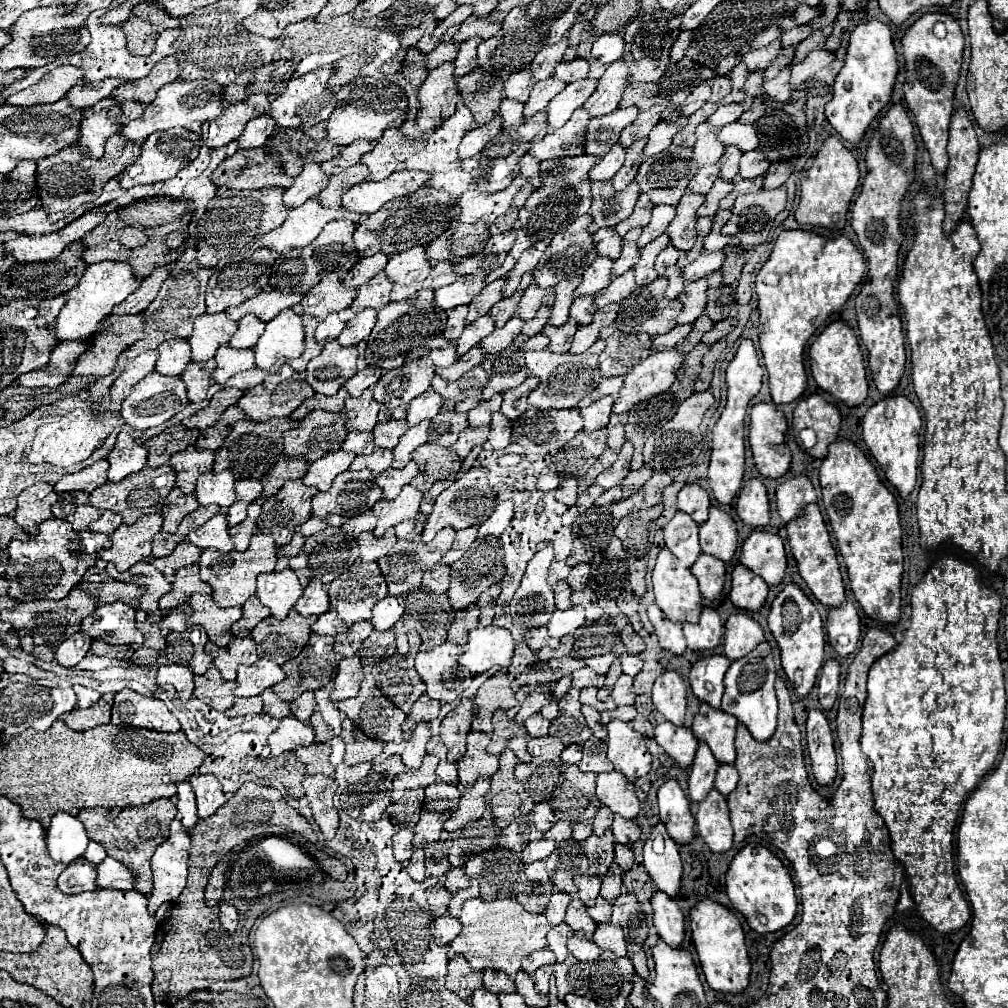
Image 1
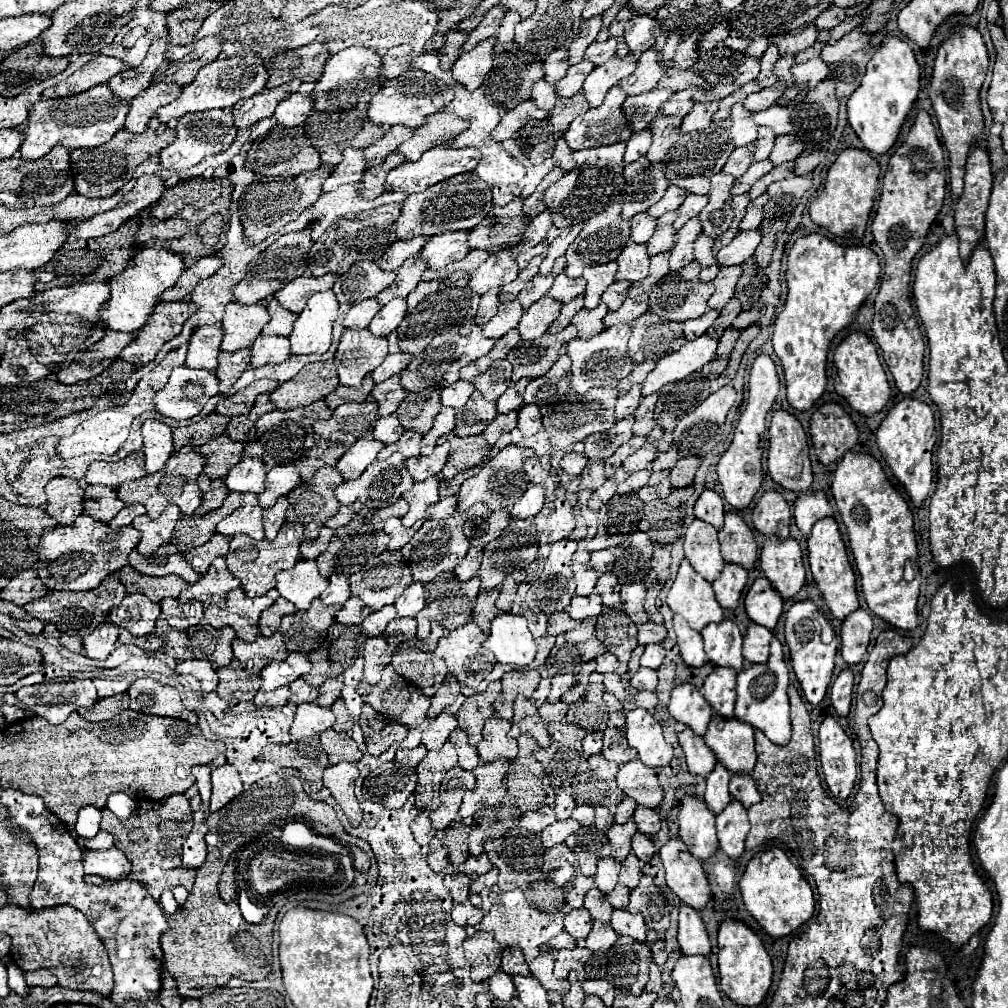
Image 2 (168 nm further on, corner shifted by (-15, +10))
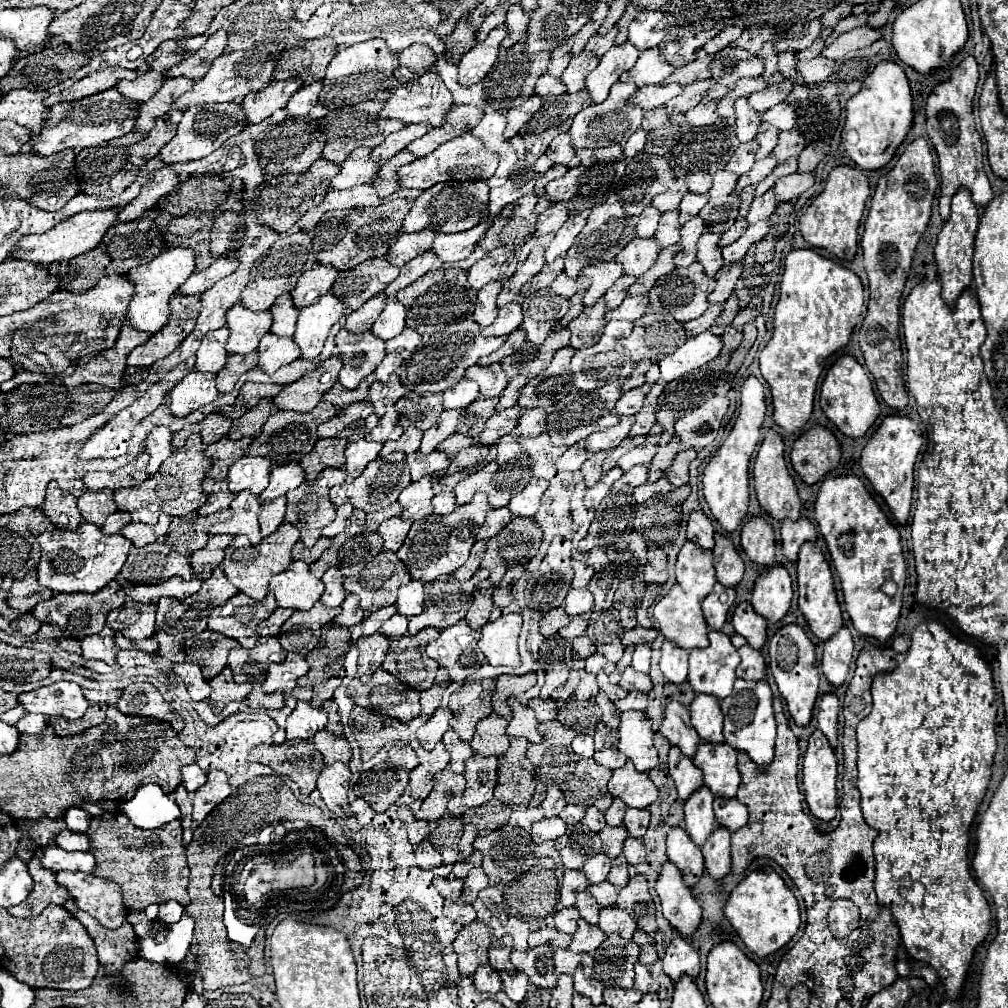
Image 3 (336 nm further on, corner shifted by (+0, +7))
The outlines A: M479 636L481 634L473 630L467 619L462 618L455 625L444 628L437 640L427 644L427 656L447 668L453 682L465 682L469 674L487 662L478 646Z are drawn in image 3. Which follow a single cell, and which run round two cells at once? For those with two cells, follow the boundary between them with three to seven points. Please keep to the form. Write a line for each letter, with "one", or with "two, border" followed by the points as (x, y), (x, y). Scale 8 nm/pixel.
A: one

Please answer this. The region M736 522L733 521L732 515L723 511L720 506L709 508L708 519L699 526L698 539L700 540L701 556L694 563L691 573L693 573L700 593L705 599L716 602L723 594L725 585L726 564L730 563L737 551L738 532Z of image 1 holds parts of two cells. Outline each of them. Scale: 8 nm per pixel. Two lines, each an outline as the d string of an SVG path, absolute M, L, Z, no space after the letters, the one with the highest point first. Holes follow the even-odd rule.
M720 506L709 508L708 519L699 526L698 539L702 552L723 563L730 563L737 551L738 532L732 515Z
M701 552L701 556L694 563L691 573L693 573L700 593L705 599L716 602L723 594L725 585L726 563Z

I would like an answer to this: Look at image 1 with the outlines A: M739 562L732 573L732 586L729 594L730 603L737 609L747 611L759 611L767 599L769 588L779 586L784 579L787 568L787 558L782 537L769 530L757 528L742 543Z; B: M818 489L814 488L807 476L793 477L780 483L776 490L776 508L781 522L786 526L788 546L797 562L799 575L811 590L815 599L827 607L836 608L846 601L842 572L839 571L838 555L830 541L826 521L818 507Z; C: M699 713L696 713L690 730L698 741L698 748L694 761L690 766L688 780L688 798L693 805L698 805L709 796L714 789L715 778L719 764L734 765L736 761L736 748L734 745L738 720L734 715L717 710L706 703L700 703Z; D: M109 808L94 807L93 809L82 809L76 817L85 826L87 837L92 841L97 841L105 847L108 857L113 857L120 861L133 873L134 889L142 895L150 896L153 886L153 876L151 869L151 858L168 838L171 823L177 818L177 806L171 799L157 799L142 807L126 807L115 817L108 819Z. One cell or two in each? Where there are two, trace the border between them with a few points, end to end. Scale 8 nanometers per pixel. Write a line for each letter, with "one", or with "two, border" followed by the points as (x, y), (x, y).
A: two, border (740, 564), (742, 563), (752, 570), (769, 587)
B: two, border (816, 504), (809, 504), (804, 509), (803, 514), (792, 520), (787, 526)
C: two, border (698, 742), (704, 742), (712, 756), (719, 763)
D: one

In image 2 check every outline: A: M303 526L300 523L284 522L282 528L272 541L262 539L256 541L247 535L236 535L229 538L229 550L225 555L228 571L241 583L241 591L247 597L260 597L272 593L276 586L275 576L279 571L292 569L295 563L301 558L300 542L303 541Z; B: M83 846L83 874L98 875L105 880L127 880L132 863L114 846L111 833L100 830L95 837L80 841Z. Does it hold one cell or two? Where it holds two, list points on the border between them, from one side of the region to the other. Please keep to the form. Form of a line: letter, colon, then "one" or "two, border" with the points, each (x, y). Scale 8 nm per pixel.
A: one
B: two, border (113, 846), (104, 849), (84, 849)

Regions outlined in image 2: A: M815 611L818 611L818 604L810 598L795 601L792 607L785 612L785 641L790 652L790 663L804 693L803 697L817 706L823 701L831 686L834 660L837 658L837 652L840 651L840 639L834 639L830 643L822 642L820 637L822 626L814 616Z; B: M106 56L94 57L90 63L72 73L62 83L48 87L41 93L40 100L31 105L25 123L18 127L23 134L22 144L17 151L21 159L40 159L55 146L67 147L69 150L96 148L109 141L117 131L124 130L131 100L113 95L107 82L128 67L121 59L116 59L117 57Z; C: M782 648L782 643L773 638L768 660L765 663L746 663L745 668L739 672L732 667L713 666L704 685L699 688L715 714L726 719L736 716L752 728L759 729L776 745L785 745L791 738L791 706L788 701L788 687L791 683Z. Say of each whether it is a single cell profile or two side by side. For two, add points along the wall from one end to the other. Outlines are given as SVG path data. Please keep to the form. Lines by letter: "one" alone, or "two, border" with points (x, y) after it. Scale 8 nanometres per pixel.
A: one
B: two, border (106, 84), (96, 84), (66, 96), (41, 98)
C: two, border (739, 672), (735, 679), (736, 698), (733, 710), (734, 715)

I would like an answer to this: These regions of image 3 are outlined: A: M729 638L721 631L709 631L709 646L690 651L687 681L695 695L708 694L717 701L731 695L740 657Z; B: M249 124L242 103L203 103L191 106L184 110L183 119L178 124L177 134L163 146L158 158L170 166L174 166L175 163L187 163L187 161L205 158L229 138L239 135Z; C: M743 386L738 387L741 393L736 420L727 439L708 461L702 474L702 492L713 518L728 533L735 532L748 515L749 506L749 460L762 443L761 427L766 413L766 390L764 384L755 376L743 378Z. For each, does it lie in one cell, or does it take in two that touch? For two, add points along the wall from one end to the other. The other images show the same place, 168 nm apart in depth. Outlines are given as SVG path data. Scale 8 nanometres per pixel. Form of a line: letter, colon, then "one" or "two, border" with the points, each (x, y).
A: one
B: one
C: one

